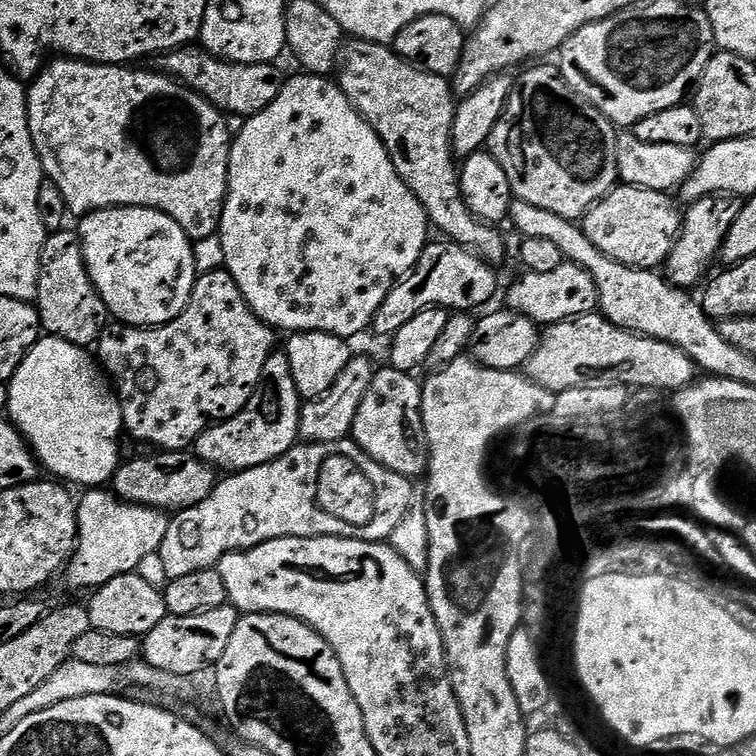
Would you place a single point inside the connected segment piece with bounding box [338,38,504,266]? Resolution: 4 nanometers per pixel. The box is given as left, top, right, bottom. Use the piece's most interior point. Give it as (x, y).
(412, 111)

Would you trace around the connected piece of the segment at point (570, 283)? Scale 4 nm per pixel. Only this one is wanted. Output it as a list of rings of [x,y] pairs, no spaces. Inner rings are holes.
[[[566,262],[550,273],[524,272],[521,277],[521,280],[514,281],[508,288],[507,307],[518,314],[529,316],[538,326],[557,324],[597,311],[598,290],[594,286],[594,278],[582,270],[582,266]]]

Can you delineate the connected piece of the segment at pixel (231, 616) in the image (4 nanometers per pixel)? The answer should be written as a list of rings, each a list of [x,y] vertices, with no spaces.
[[[227,603],[215,610],[206,610],[203,614],[185,616],[167,616],[142,637],[142,659],[154,670],[166,670],[166,674],[193,678],[199,672],[215,669],[222,658],[234,626],[238,626],[241,613],[234,605]]]

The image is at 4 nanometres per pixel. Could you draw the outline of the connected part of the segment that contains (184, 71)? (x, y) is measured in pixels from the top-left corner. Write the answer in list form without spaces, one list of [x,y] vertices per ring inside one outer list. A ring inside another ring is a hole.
[[[185,46],[174,52],[163,53],[159,60],[159,71],[179,80],[185,88],[198,93],[221,112],[233,112],[239,118],[247,118],[266,110],[266,106],[270,106],[270,102],[278,98],[286,79],[285,73],[280,73],[275,63],[231,64],[229,60],[213,56],[200,46]]]

